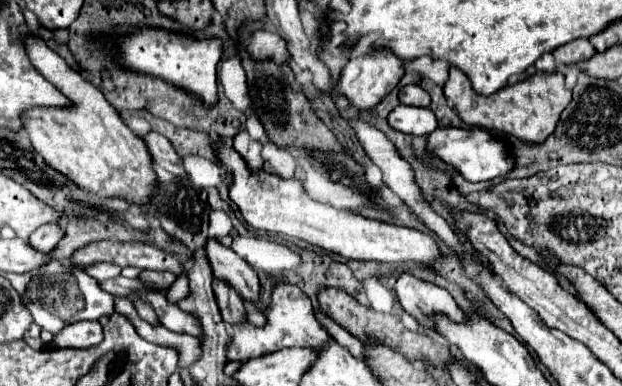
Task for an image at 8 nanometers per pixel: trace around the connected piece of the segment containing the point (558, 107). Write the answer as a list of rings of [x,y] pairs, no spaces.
[[[450,68],[450,78],[444,84],[444,96],[456,106],[458,116],[464,124],[510,134],[532,144],[542,144],[554,132],[562,110],[570,102],[570,92],[564,88],[564,74],[560,72],[534,74],[522,82],[498,90],[492,96],[480,96],[470,86],[466,74],[462,74],[458,68]]]

